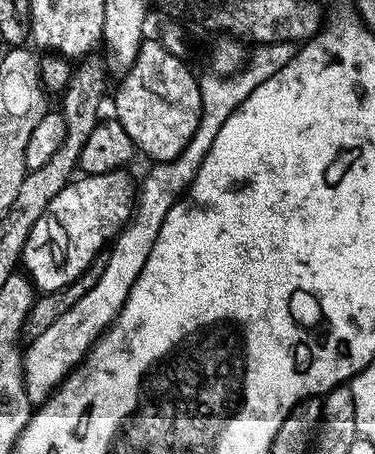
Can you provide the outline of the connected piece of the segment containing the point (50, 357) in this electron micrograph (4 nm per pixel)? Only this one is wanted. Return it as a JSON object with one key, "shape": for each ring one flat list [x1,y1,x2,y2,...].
{"shape":[[277,41,275,44,258,44,254,50,248,54,247,62,236,75,207,73,207,76,199,79,201,121,197,125,197,133,193,133,189,145,185,145,185,149,181,149,175,159,170,159,168,163,155,163,152,171,144,177,143,187,141,183,137,191,131,220,115,236,107,255,105,273,101,273,101,281,93,285,91,294,81,297,81,301,77,301,77,305,73,305,69,313,57,317,49,325,49,329,45,329,45,333,30,340,31,348,26,348,24,356,23,380,32,405,46,403,59,384,87,358,88,351,98,343,100,335,115,322,141,269,145,269,145,261,149,261,149,253,157,241,157,233,161,233,161,225,165,225,169,209,173,209,173,205,183,198,187,188,197,177,197,169,201,169,213,141,217,141,221,125,229,121,229,117,242,105,245,97,249,97,249,93,253,93,253,89,261,85,261,81,269,81,273,73,281,73,281,69,285,69,285,65,293,61,297,47,289,41]]}

